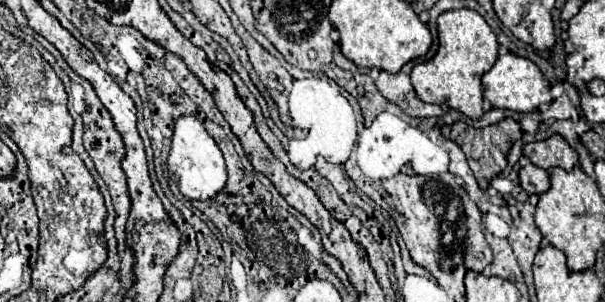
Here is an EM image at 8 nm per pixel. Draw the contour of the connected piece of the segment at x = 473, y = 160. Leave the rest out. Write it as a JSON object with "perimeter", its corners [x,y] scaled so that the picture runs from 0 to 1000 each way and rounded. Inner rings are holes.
{"perimeter":[[[830,394],[826,407],[820,414],[810,414],[810,421],[800,421],[800,427],[783,427],[770,407],[747,407],[747,414],[731,414],[731,447],[747,460],[750,474],[757,474],[764,487],[764,500],[770,507],[774,520],[774,540],[787,579],[787,599],[793,613],[793,626],[803,626],[810,613],[810,599],[833,566],[836,553],[836,513],[846,487],[850,467],[856,467],[863,454],[863,427],[860,414],[850,401],[850,394]]]}

